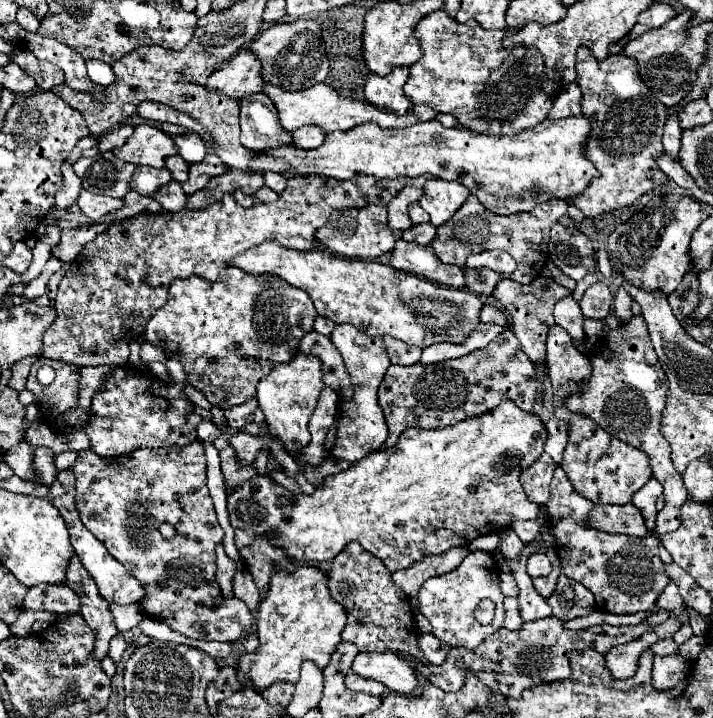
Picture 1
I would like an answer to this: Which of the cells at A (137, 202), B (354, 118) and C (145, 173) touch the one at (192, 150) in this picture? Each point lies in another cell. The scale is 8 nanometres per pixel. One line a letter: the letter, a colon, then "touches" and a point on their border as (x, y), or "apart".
A: apart
B: apart
C: apart

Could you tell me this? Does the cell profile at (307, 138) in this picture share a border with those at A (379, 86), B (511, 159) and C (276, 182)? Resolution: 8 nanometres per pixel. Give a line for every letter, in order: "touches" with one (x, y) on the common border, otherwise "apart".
A: apart
B: touches (310, 148)
C: apart

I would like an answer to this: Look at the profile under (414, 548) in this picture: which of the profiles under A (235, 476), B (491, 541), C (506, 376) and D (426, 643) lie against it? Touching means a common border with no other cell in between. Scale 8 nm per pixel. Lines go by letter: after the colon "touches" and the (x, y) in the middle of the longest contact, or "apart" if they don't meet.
A: touches (242, 484)
B: touches (482, 535)
C: touches (459, 421)
D: apart

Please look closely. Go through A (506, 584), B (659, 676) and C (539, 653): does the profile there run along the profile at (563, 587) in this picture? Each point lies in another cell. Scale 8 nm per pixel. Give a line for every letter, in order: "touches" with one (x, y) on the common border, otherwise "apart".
A: apart
B: apart
C: touches (558, 618)

